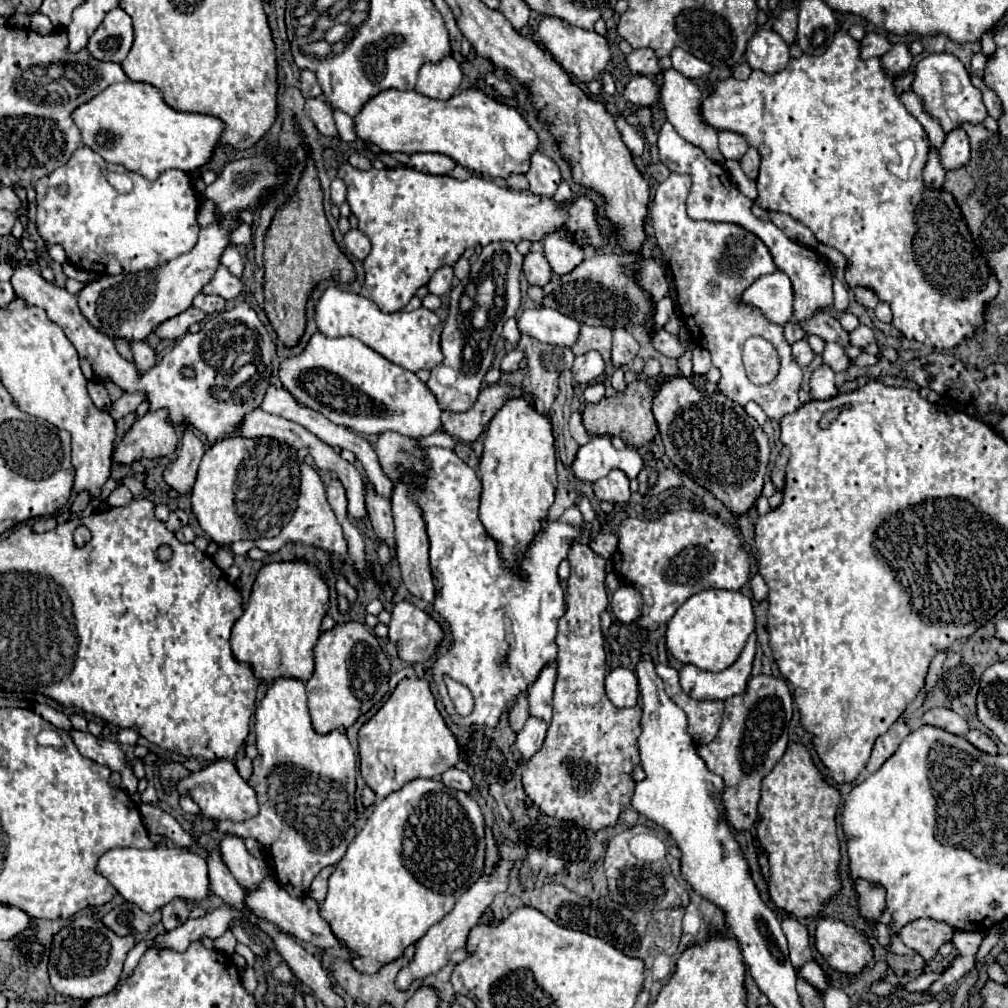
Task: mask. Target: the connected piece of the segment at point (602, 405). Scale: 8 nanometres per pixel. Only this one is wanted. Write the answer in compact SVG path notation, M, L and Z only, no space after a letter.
M636 380L630 382L624 392L616 392L614 396L602 398L598 404L586 404L582 410L582 422L592 436L620 436L626 444L634 448L648 446L658 436L656 420L652 416L652 400L656 392L662 388L662 382L654 380Z

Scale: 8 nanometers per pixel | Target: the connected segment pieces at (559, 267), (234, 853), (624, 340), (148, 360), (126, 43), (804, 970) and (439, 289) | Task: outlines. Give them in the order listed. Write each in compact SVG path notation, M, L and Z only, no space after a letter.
M566 230L552 232L544 238L544 256L558 276L572 272L584 260L582 248L572 240L572 234Z
M224 834L220 842L220 852L224 864L228 866L228 870L242 888L252 888L266 878L266 862L254 858L246 850L242 838Z
M614 328L614 344L612 344L612 362L616 368L626 366L628 362L632 362L638 356L638 342L634 340L634 336L630 332L626 332L624 328Z
M132 342L130 348L134 352L134 364L140 372L144 372L156 364L156 354L146 342Z
M122 8L110 10L98 30L90 36L86 48L94 60L122 64L132 48L130 16Z
M806 962L802 968L798 968L798 976L812 984L816 990L826 990L828 988L828 978L824 976L822 968L816 962Z
M442 266L442 268L438 268L438 270L432 274L432 278L430 278L430 282L428 282L428 290L430 290L432 294L436 294L436 296L442 296L442 294L446 294L446 292L450 290L452 278L454 278L454 270L452 270L450 266Z

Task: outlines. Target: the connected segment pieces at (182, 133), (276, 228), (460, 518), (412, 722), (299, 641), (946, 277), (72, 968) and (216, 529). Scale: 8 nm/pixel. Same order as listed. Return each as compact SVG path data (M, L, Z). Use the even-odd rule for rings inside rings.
M144 82L110 84L104 92L72 112L82 142L106 162L120 164L148 180L156 180L170 168L192 172L204 166L224 130L222 120L206 114L176 112L162 100L162 94Z
M308 154L306 168L296 184L296 194L278 208L264 238L264 312L286 346L294 346L304 334L306 300L312 288L320 280L334 276L336 282L348 284L354 280L354 266L334 242L332 228L322 206L322 188L314 168L314 158Z
M428 448L426 456L428 456L428 466L430 466L430 478L424 480L422 490L416 488L412 492L412 498L424 510L424 520L426 520L428 538L430 538L432 576L438 578L438 592L436 592L434 608L448 620L450 630L454 634L454 646L444 656L440 656L436 664L432 666L434 682L438 686L446 712L456 724L496 726L500 714L510 708L514 698L536 680L536 676L546 664L556 660L558 620L564 616L564 592L558 580L558 564L568 558L570 546L578 542L578 538L584 532L584 524L572 526L564 522L546 522L540 536L530 544L526 558L522 560L522 568L528 572L528 580L518 578L510 570L502 568L496 542L488 536L488 532L484 530L478 518L478 502L480 502L482 484L476 472L464 460L460 460L452 450L446 450L446 448ZM444 676L450 676L452 680L470 688L474 696L474 710L470 716L460 716L456 712L452 700L448 698Z
M404 678L386 704L376 712L376 716L366 722L358 732L358 748L360 748L360 774L364 782L376 792L378 800L386 798L388 794L400 790L404 784L416 778L430 778L438 780L440 774L460 762L460 744L452 730L446 726L442 714L436 708L436 700L430 692L428 680L420 678Z
M274 562L264 566L258 572L244 614L240 616L240 620L236 620L232 628L230 644L232 644L234 658L242 664L248 664L254 676L264 684L272 684L272 680L278 680L280 676L292 676L296 680L308 682L314 672L312 648L318 642L320 624L328 610L328 600L330 600L328 586L314 566L306 562Z
M840 30L840 32L836 32L832 46L824 54L820 54L820 56L802 54L800 58L792 58L782 72L768 76L760 70L754 70L748 80L728 78L728 80L716 82L712 94L706 96L702 102L702 116L716 130L732 130L732 132L742 134L746 138L746 142L760 152L762 162L760 162L760 174L756 180L758 198L754 200L760 208L792 216L794 220L808 226L818 242L842 252L848 260L848 264L844 268L846 284L852 290L858 286L870 288L878 296L880 302L886 302L894 314L892 324L896 330L902 332L904 338L918 340L926 346L934 346L936 350L952 350L958 344L962 344L964 340L968 340L968 336L972 336L972 332L976 332L976 328L980 328L980 324L984 324L984 308L990 300L994 300L998 296L1000 282L992 274L990 264L984 260L984 256L976 248L976 244L968 232L968 224L960 212L960 206L956 204L956 198L950 192L946 192L944 188L932 190L924 184L922 170L926 164L928 148L930 148L928 134L924 132L922 124L900 102L894 80L896 78L888 76L884 72L884 68L880 68L880 58L864 60L860 56L860 44L846 30Z
M76 916L66 928L62 928L52 940L50 952L50 984L64 998L72 1000L92 1000L98 996L106 996L114 990L120 980L122 966L128 950L134 946L134 936L116 936L108 926L100 920L92 920L88 916Z
M228 436L212 444L200 462L198 478L192 488L192 510L210 536L206 554L216 554L218 548L236 540L256 540L278 536L280 528L290 522L298 490L300 490L298 450L290 444L272 438L242 438ZM236 480L238 480L238 514L236 514Z

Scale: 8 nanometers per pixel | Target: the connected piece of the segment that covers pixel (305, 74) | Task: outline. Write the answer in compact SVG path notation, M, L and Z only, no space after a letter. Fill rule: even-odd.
M302 70L302 74L300 74L300 90L302 90L304 98L320 98L322 96L322 88L318 84L318 78L310 70Z

